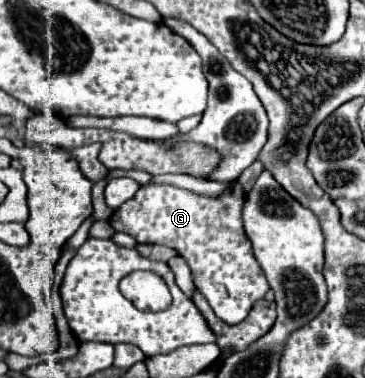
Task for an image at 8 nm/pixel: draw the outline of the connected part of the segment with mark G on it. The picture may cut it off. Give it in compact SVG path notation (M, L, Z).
M144 184L140 186L134 198L130 198L110 216L108 222L114 224L118 232L130 234L138 244L162 244L174 248L178 256L182 256L190 266L194 286L198 292L204 294L214 314L226 324L240 324L240 320L248 316L252 304L264 298L268 290L264 272L258 266L252 254L252 246L242 230L242 218L240 218L242 202L244 202L244 192L226 190L218 196L204 196L168 184Z

